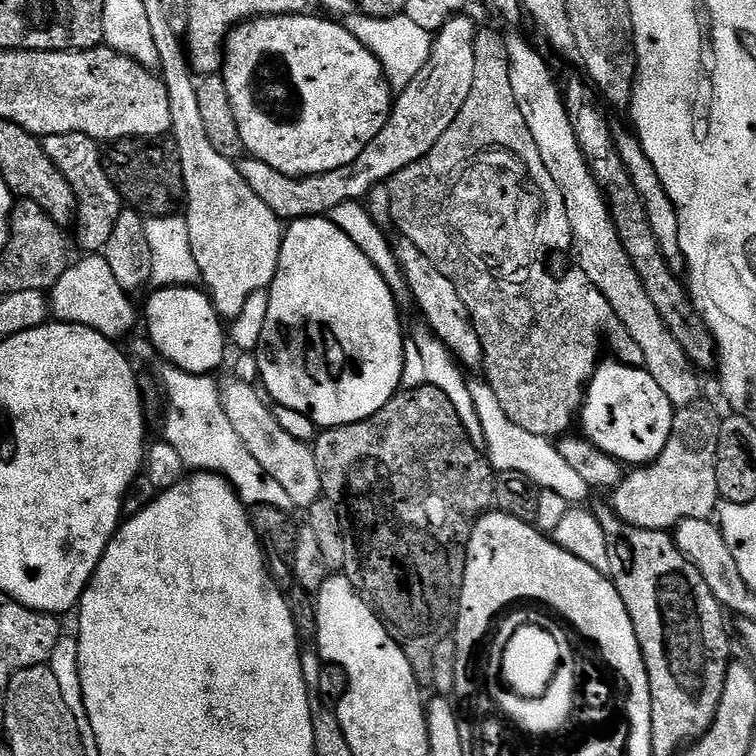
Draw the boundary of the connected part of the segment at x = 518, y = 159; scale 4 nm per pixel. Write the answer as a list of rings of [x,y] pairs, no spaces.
[[[481,27],[475,38],[475,66],[474,66],[474,86],[470,90],[470,98],[462,106],[458,116],[450,124],[450,130],[434,142],[434,146],[418,162],[398,170],[392,179],[387,181],[388,197],[390,206],[388,212],[391,216],[391,223],[396,224],[400,231],[399,235],[405,240],[414,242],[450,282],[454,282],[454,290],[462,294],[462,302],[466,302],[466,310],[470,310],[474,326],[478,330],[478,338],[482,342],[484,351],[483,371],[488,371],[486,383],[494,390],[498,400],[502,404],[503,410],[509,415],[510,421],[522,426],[522,429],[528,430],[532,434],[542,435],[549,438],[560,438],[569,431],[571,424],[577,423],[581,408],[584,407],[584,397],[586,395],[586,385],[592,379],[598,367],[600,356],[600,339],[604,332],[608,335],[608,344],[613,348],[615,359],[621,364],[643,365],[642,349],[634,342],[626,330],[626,326],[615,316],[610,302],[594,285],[587,280],[584,275],[575,274],[575,276],[554,276],[548,267],[544,266],[544,256],[546,250],[562,250],[571,247],[572,234],[568,215],[566,214],[566,204],[563,202],[562,190],[558,182],[552,178],[542,162],[540,152],[536,147],[532,133],[530,133],[529,124],[525,122],[524,115],[517,106],[517,99],[514,98],[514,89],[510,83],[509,72],[509,51],[506,50],[504,40],[505,35],[488,28]]]

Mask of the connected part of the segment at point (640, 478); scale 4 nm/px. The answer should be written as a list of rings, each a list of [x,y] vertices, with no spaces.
[[[700,407],[679,409],[672,418],[666,450],[653,464],[633,467],[611,493],[611,507],[627,524],[663,532],[686,518],[706,520],[717,511],[721,503],[716,473],[720,426],[717,417]]]

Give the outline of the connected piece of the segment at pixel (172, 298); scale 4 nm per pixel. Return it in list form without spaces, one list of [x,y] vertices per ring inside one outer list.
[[[186,284],[157,287],[155,291],[148,305],[142,308],[142,320],[148,323],[146,335],[156,348],[157,357],[190,374],[206,376],[219,373],[224,364],[226,324],[216,313],[212,297],[203,287]]]

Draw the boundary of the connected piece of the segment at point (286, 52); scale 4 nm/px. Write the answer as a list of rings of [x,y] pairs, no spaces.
[[[297,14],[295,16],[257,16],[237,24],[228,35],[228,42],[224,46],[224,67],[222,75],[226,82],[226,94],[230,94],[230,106],[234,110],[234,120],[238,122],[238,132],[242,134],[244,149],[249,157],[266,162],[266,166],[274,166],[287,176],[317,176],[330,170],[338,170],[338,166],[346,166],[366,150],[366,146],[386,126],[388,116],[392,113],[394,92],[390,81],[384,74],[384,67],[380,60],[343,23],[323,15]]]

